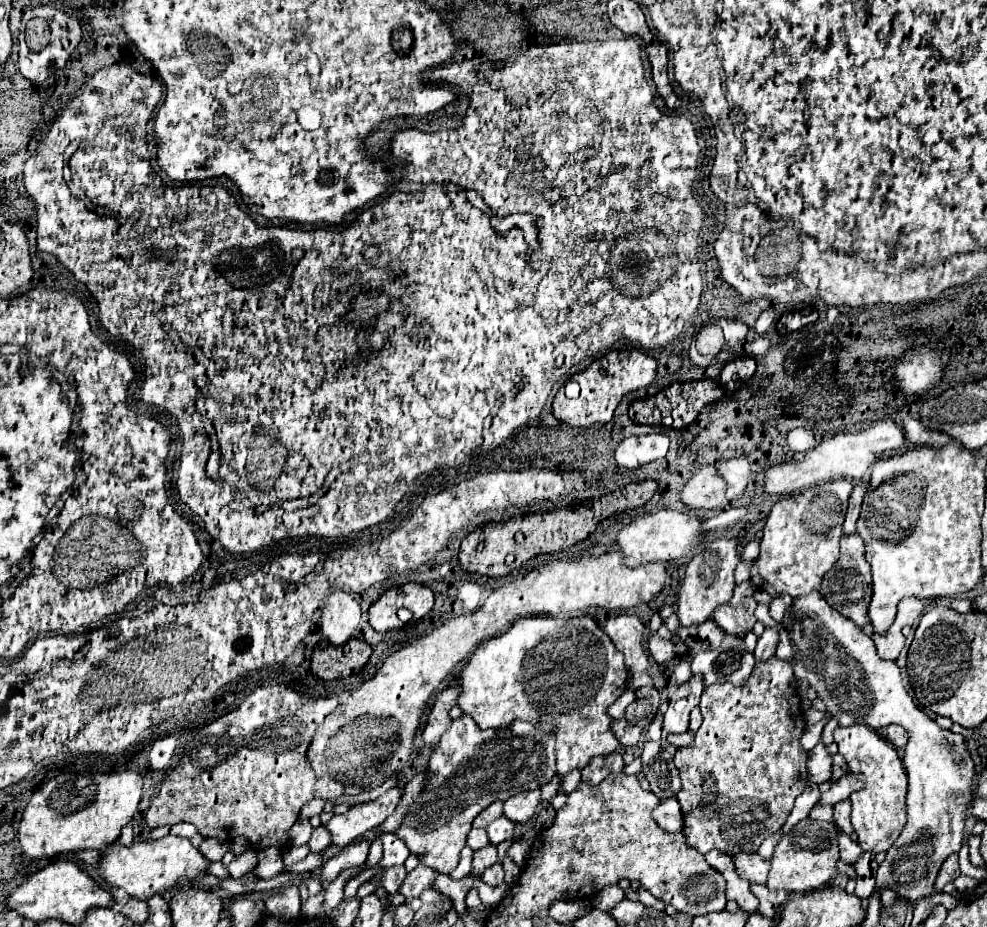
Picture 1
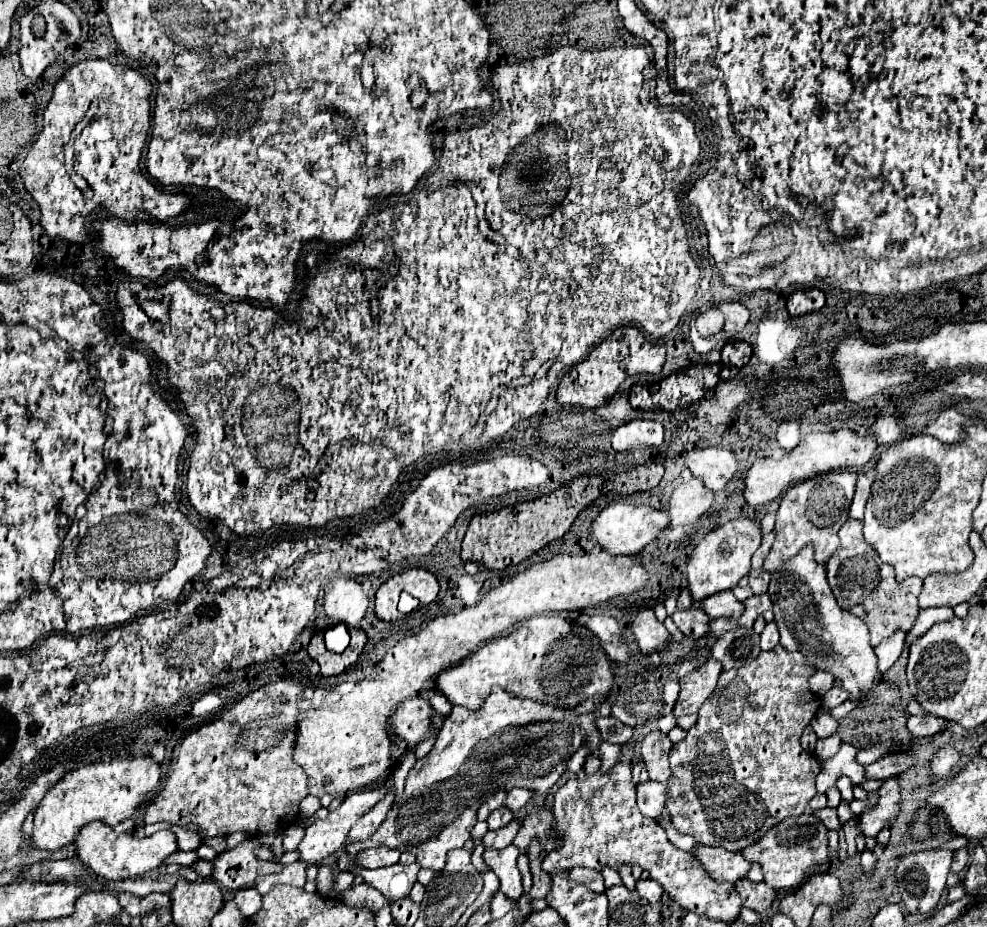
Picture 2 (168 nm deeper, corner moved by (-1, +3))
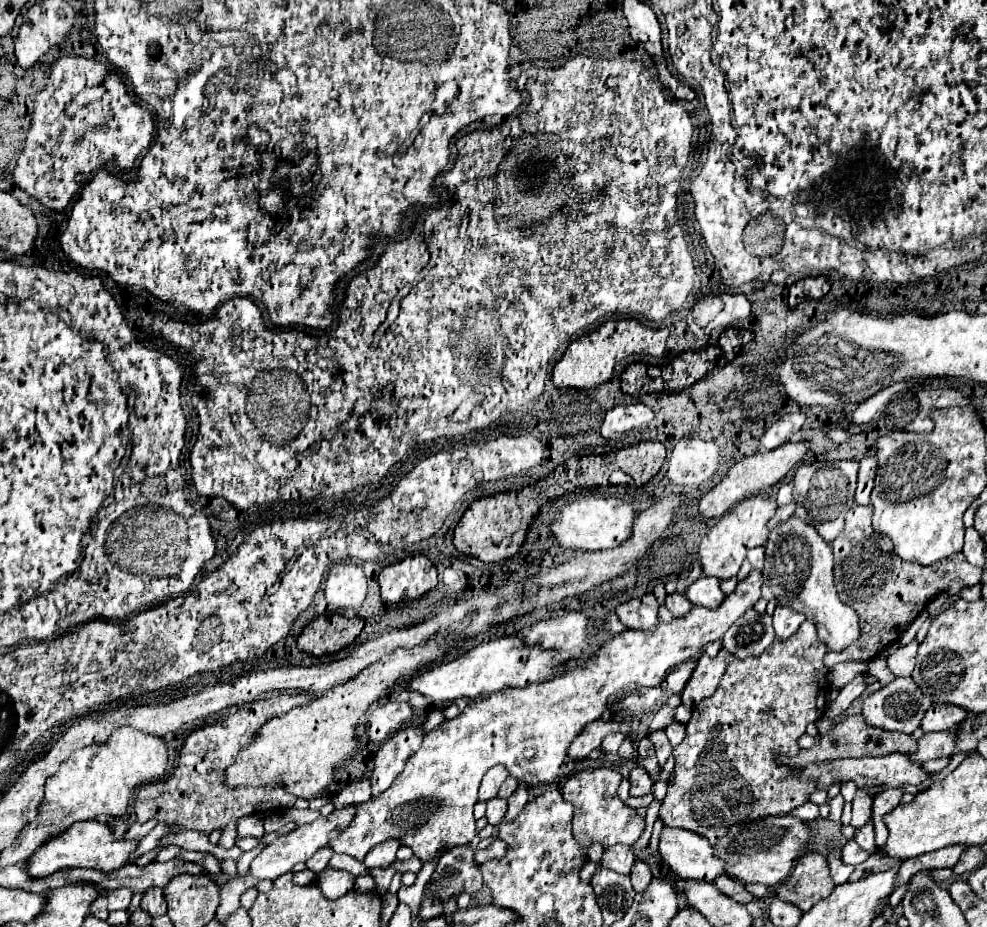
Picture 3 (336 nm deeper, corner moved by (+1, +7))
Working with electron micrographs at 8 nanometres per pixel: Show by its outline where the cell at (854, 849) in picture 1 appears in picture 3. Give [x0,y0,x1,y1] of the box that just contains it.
[789,802,819,822]

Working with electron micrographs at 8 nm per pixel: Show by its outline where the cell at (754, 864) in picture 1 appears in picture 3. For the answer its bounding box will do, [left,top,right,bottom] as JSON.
[659,828,727,882]

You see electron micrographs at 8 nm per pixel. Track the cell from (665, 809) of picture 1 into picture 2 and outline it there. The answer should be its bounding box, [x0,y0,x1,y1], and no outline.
[637,782,667,818]

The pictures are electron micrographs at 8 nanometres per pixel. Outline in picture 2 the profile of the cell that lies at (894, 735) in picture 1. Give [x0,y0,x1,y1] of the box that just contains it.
[907,714,949,738]

